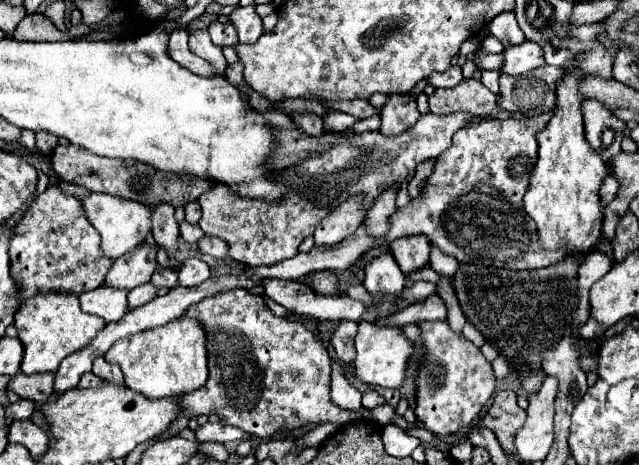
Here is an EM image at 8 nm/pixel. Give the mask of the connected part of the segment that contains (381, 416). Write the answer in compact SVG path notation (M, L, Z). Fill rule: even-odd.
M384 402L382 406L376 406L376 408L372 408L372 410L370 410L370 416L372 416L378 424L382 424L382 426L390 424L390 422L392 422L392 418L394 418L394 414L396 414L396 408L394 408L394 406L390 406L388 402Z

